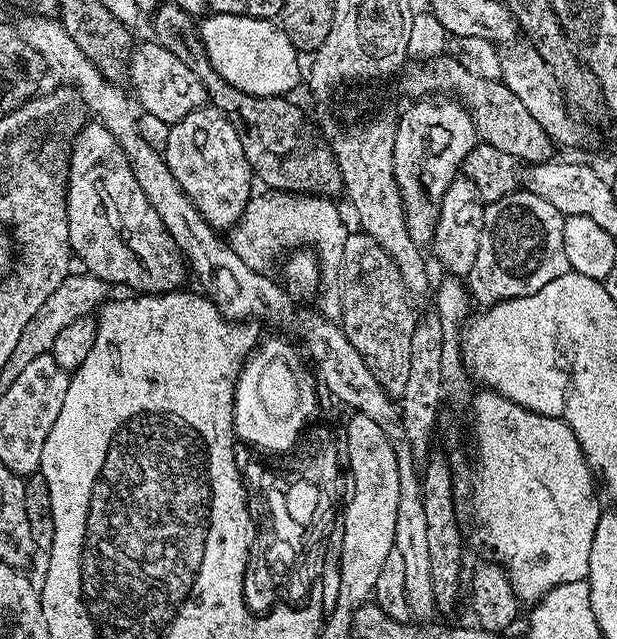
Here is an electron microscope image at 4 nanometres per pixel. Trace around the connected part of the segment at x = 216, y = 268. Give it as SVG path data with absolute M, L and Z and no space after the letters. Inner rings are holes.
M52 16L23 18L26 19L23 20L22 26L20 25L20 33L24 41L42 57L43 63L49 69L50 66L54 69L56 77L63 78L66 81L63 83L67 87L78 91L85 109L89 113L91 110L94 113L93 117L101 122L120 144L120 148L130 161L130 167L136 176L136 184L140 184L144 196L148 196L152 208L156 208L160 220L164 220L164 228L168 228L193 277L194 274L198 277L198 282L202 285L199 286L201 293L209 298L210 303L231 324L246 324L251 320L258 324L267 322L270 326L279 326L280 329L287 330L287 332L282 331L287 335L295 334L290 336L300 343L305 357L312 363L317 381L321 385L323 382L327 392L335 394L344 405L351 406L351 411L366 414L368 420L372 420L372 424L376 424L376 428L384 432L389 453L392 455L393 468L396 472L400 472L400 504L396 504L394 550L400 552L404 563L404 596L408 598L411 619L419 623L429 623L435 617L436 611L432 596L428 531L422 503L422 479L419 465L406 439L399 403L384 392L376 376L372 376L368 364L364 364L360 352L352 348L348 336L335 319L325 318L321 312L314 311L313 314L310 310L297 310L294 307L295 299L288 293L285 285L277 286L269 278L271 276L269 273L248 268L248 264L244 264L244 260L236 256L236 252L229 244L223 239L222 242L218 239L221 238L219 231L208 225L204 216L200 216L200 212L184 192L184 188L176 184L176 176L172 176L165 157L159 151L157 154L154 151L157 149L142 139L138 130L139 115L134 114L135 107L132 105L131 95L104 77L92 64L92 60L88 60L88 56L84 56L80 48L76 48L76 40L72 40L72 36L64 32L61 21Z

